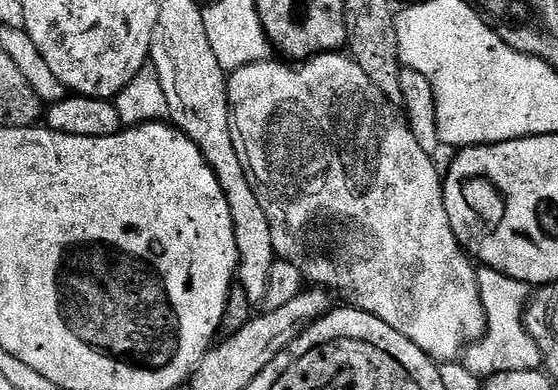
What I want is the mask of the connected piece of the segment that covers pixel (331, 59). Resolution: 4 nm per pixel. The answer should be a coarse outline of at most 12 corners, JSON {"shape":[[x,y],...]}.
{"shape":[[349,54],[229,72],[307,284],[431,359],[485,333],[444,175]]}

